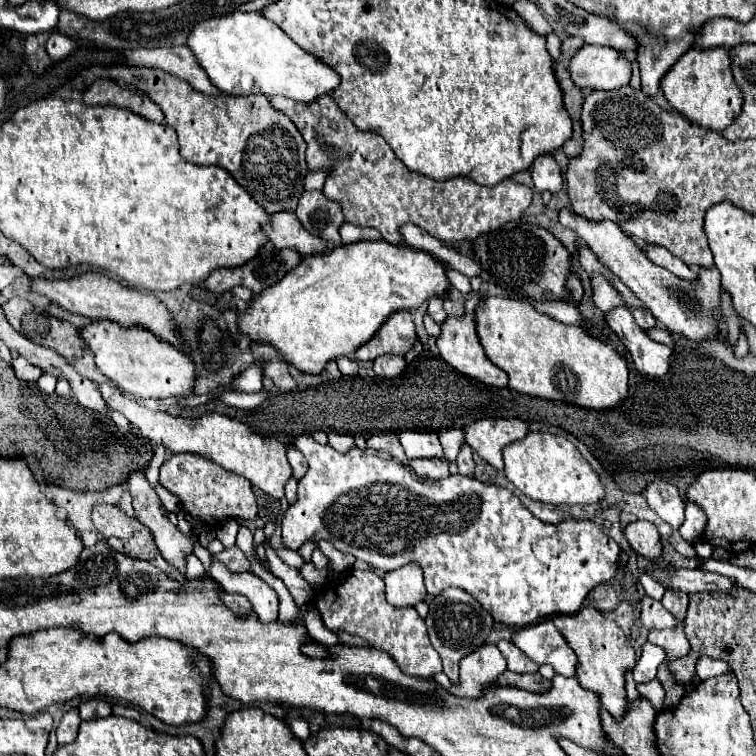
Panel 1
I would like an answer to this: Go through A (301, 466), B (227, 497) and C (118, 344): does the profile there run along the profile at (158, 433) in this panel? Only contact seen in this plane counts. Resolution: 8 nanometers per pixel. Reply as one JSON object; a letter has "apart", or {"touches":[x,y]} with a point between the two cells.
{"A":{"touches":[288,462]},"B":{"touches":[216,463]},"C":{"touches":[127,394]}}

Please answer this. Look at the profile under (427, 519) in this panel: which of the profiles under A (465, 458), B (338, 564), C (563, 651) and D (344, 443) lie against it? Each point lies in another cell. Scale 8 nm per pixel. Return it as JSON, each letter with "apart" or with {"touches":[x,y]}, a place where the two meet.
{"A":{"touches":[465,475]},"B":{"touches":[330,543]},"C":{"touches":[533,623]},"D":{"touches":[339,451]}}

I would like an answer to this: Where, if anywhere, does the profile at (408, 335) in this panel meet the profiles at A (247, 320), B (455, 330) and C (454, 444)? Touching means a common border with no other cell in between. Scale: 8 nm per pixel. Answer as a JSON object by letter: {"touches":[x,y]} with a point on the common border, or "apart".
{"A":{"touches":[380,328]},"B":"apart","C":"apart"}

